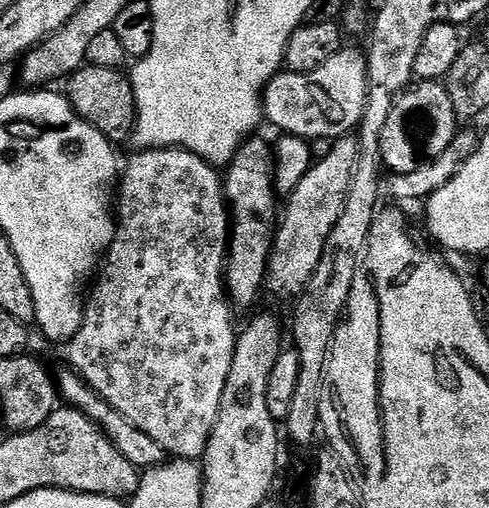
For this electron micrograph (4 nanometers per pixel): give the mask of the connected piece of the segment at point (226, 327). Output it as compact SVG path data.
M154 150L152 152L137 152L137 155L130 160L129 163L124 163L123 173L119 178L119 197L115 202L115 221L117 223L117 231L113 234L113 243L109 246L107 261L100 267L99 277L96 279L95 285L92 287L91 293L88 295L85 304L85 315L83 316L83 324L79 328L79 332L67 343L67 350L69 350L69 363L76 373L80 374L92 388L105 402L110 402L112 406L119 412L123 412L123 416L127 416L127 420L131 420L131 424L135 424L135 428L139 428L139 432L147 432L147 436L151 436L151 440L155 440L155 444L159 444L165 449L166 455L172 456L174 459L192 459L197 460L204 455L207 448L207 440L211 436L211 432L217 423L219 416L219 408L223 400L223 388L227 384L227 372L231 372L231 364L235 356L235 348L237 347L237 335L239 333L238 327L233 327L233 314L235 315L235 307L227 293L225 285L225 265L227 263L227 251L229 248L229 240L231 237L231 215L229 212L229 203L225 200L225 188L223 185L222 175L219 173L218 167L205 162L197 154L193 154L189 150Z

